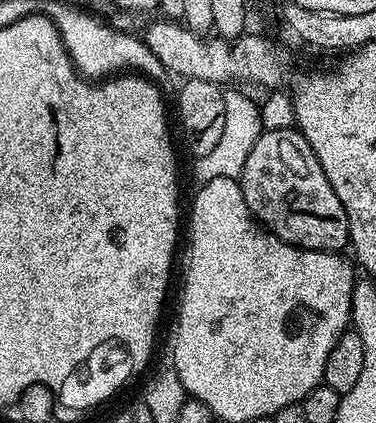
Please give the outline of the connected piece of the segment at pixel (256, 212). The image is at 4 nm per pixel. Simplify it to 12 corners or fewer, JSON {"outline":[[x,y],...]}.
{"outline":[[265,129],[238,179],[264,229],[343,251],[342,200],[299,129]]}

